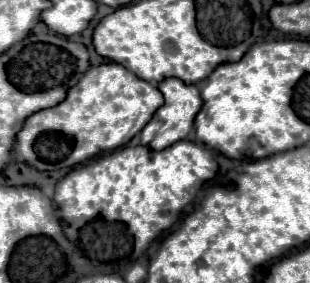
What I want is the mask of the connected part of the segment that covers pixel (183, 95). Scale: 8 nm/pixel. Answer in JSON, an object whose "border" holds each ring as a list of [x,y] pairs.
{"border":[[[164,79],[158,85],[158,91],[164,95],[164,105],[154,113],[152,121],[140,133],[140,145],[148,145],[150,149],[166,149],[168,145],[182,141],[188,137],[194,125],[194,117],[202,107],[200,91],[196,85],[186,85],[180,79]]]}

